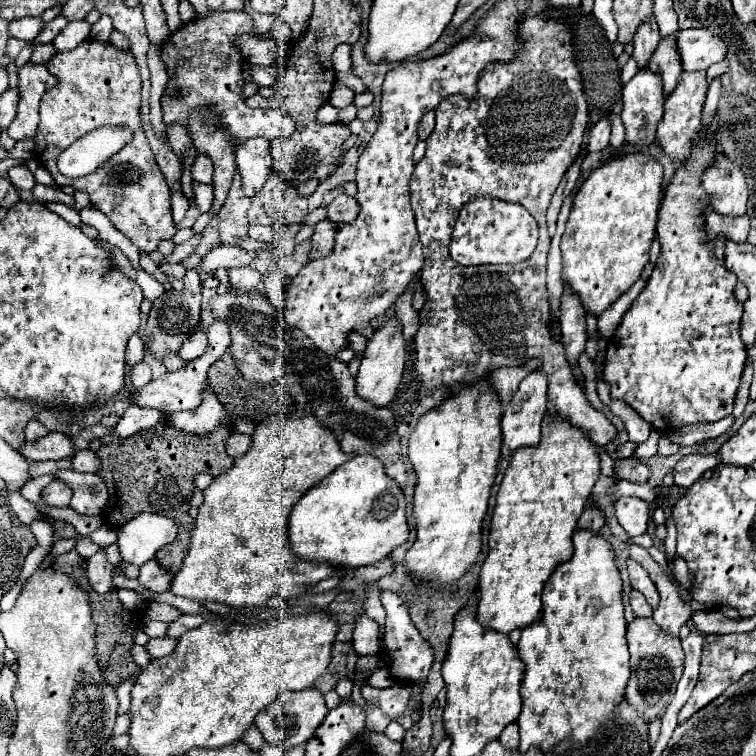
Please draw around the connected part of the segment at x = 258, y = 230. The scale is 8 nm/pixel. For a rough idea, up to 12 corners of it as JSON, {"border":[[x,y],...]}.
{"border":[[250,226],[248,236],[270,244],[276,240],[272,226]]}

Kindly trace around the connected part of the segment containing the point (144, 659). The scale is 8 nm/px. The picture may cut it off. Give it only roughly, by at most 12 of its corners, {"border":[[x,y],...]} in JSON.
{"border":[[135,644],[131,650],[135,662],[143,669],[150,655],[143,646]]}

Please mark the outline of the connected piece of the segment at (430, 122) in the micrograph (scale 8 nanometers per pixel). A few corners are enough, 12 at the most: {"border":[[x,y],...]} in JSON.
{"border":[[434,112],[420,120],[420,140],[426,140],[434,130]]}

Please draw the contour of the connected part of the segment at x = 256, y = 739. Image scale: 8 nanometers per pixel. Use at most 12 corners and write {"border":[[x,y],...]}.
{"border":[[254,724],[244,732],[244,740],[252,750],[260,750],[264,738]]}

